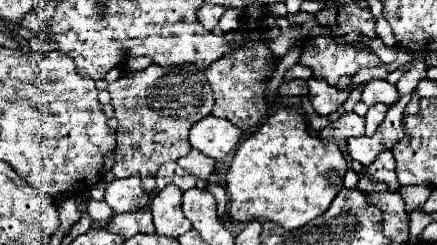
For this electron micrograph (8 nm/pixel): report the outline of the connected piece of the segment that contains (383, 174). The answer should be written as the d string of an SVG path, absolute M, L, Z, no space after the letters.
M383 152L371 166L365 166L361 174L369 176L373 182L387 184L387 188L391 192L399 192L401 190L401 184L399 184L397 174L395 174L395 158L393 158L391 152Z

